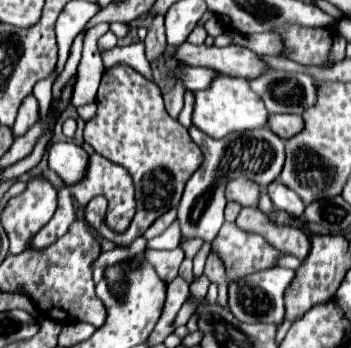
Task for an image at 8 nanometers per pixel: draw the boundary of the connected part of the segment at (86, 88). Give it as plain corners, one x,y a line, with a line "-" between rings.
99,23
97,27
93,27
85,33
83,57
81,57
81,63
77,67
73,93
71,93
71,105
73,107
87,105
87,103
95,101
99,81
101,81
101,75
105,71
101,55
97,51
97,39
107,31
109,31
109,23

